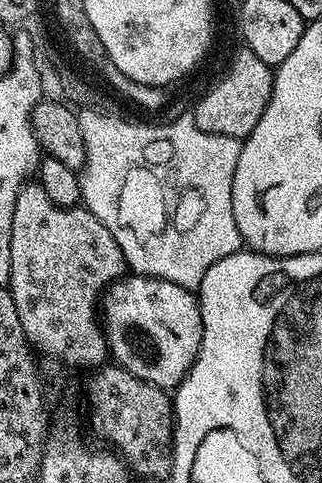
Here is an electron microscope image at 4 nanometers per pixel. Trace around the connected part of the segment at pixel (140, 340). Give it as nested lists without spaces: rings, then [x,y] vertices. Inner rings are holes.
[[[143,274],[125,276],[119,282],[113,282],[104,291],[104,297],[102,299],[102,329],[104,331],[104,339],[108,341],[109,355],[114,359],[115,365],[120,366],[123,370],[130,372],[134,376],[138,376],[144,382],[165,388],[175,388],[180,385],[182,379],[190,372],[190,368],[194,364],[194,360],[198,356],[200,345],[202,344],[202,312],[200,311],[200,300],[193,291],[182,288],[178,284],[170,284],[170,280],[145,278]]]

